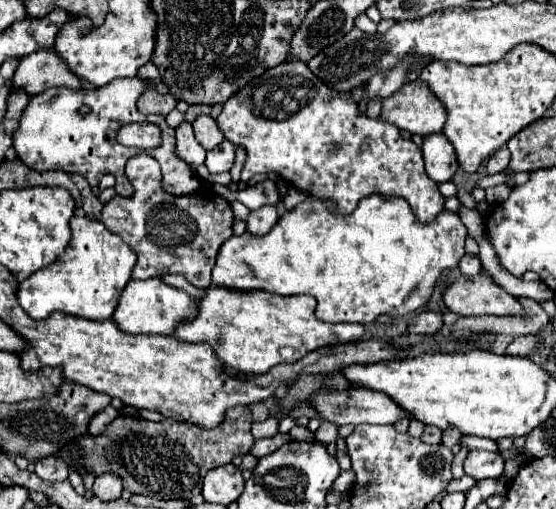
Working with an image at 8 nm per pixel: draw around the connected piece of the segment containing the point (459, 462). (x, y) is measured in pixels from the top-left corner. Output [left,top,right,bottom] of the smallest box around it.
[453,446,469,478]

